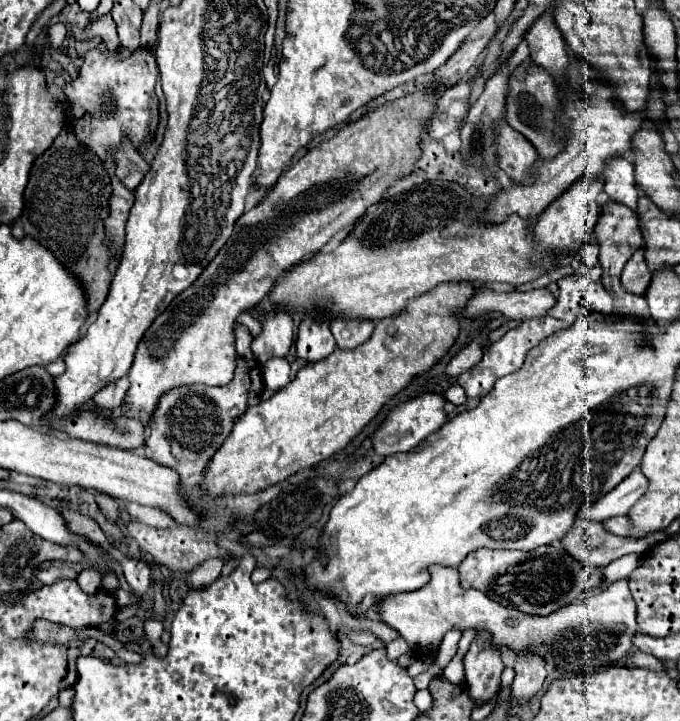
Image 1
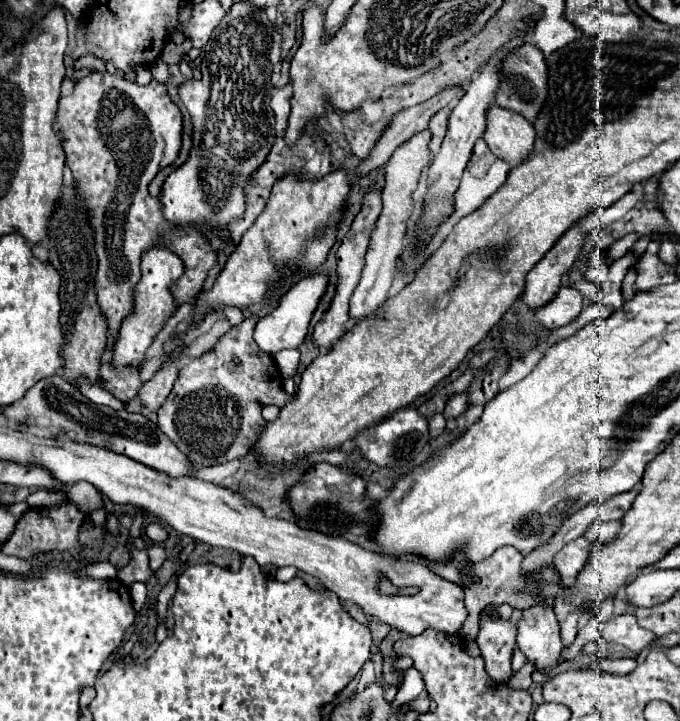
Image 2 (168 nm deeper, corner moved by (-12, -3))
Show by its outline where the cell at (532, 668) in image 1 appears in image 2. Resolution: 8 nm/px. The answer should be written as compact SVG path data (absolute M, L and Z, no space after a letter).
M544 604L524 608L518 622L516 646L524 652L526 660L534 662L540 670L556 666L562 642L554 608L544 608Z

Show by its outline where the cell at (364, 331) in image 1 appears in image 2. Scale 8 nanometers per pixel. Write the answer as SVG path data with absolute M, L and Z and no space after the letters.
M430 130L418 132L416 136L400 144L386 164L386 186L382 190L384 208L370 236L370 246L366 252L366 264L362 270L362 278L350 298L350 318L354 322L364 320L372 312L376 312L380 304L384 304L384 300L388 298L388 288L396 272L396 260L404 252L404 232L408 232L408 216L412 216L414 212L412 192L418 186L422 170L430 164L430 136L432 136Z

